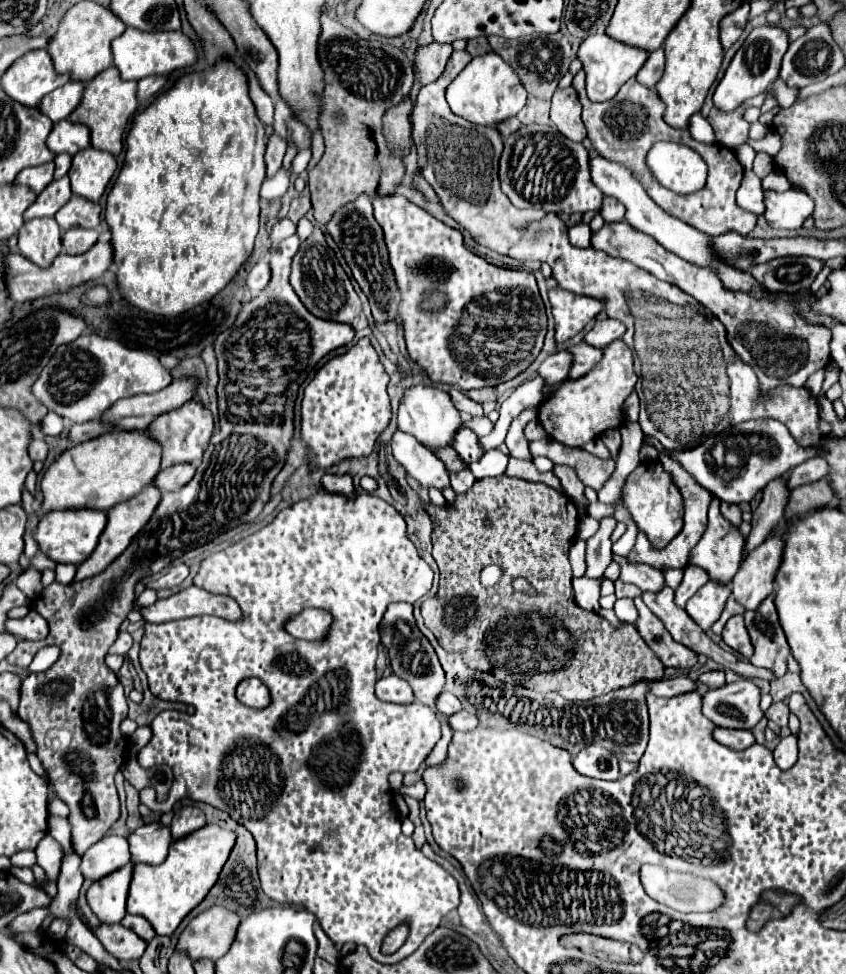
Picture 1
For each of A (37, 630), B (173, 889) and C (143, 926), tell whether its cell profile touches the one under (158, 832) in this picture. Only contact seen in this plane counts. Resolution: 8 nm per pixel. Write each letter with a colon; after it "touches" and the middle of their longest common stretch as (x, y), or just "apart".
A: apart
B: touches (159, 863)
C: apart

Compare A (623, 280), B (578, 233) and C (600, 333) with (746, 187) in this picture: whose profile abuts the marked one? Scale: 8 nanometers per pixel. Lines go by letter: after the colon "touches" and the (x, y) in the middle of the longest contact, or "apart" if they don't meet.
A: apart
B: apart
C: apart

